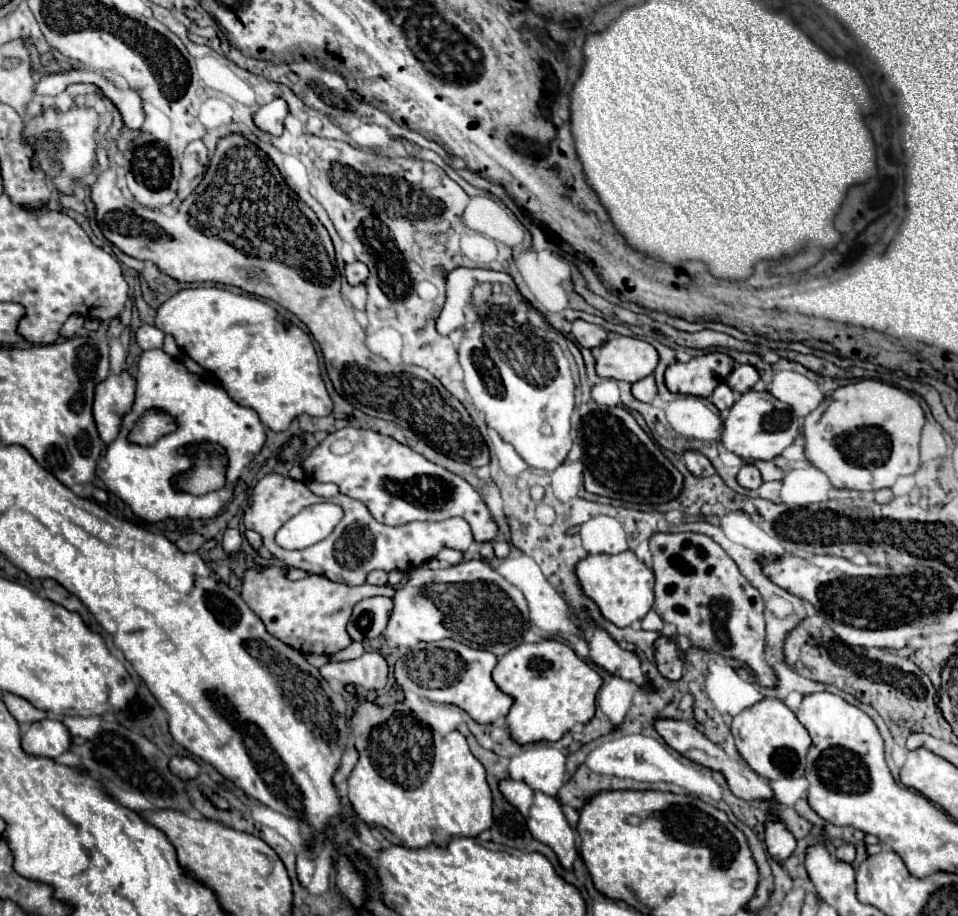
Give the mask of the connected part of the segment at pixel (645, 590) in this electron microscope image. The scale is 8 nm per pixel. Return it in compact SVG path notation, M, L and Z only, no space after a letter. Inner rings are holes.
M625 550L615 556L589 554L577 562L575 574L579 578L583 594L587 594L587 598L591 598L599 606L605 620L613 622L619 628L631 626L653 608L655 574L631 550Z

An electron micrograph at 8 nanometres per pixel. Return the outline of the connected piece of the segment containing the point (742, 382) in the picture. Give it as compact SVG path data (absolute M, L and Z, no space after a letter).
M737 364L735 370L731 370L731 374L727 376L725 384L737 392L737 394L743 394L747 392L755 382L759 380L759 374L753 366L747 366L747 364Z

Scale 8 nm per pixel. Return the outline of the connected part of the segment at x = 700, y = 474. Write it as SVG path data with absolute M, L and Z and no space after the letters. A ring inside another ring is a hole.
M685 452L685 466L691 474L695 474L695 478L709 478L715 474L715 468L711 466L711 462L699 454L699 452Z

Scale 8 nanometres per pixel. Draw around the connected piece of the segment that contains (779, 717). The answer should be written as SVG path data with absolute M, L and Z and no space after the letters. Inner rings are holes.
M761 700L755 706L737 714L731 724L731 734L735 738L737 752L743 756L743 760L755 774L769 780L801 778L805 774L811 738L805 726L781 700Z

